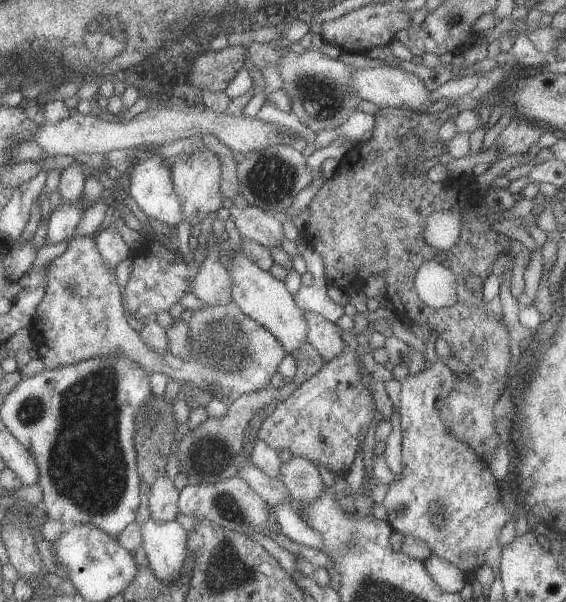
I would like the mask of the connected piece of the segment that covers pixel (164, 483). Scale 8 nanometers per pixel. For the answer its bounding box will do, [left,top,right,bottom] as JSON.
[151,476,181,522]

